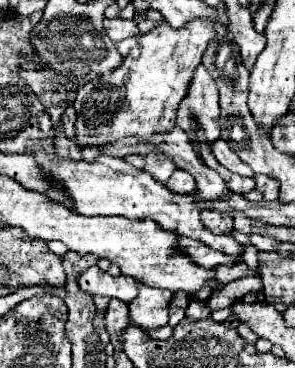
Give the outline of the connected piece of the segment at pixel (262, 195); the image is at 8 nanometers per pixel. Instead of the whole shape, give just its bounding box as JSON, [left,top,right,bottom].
[244,175,278,201]

